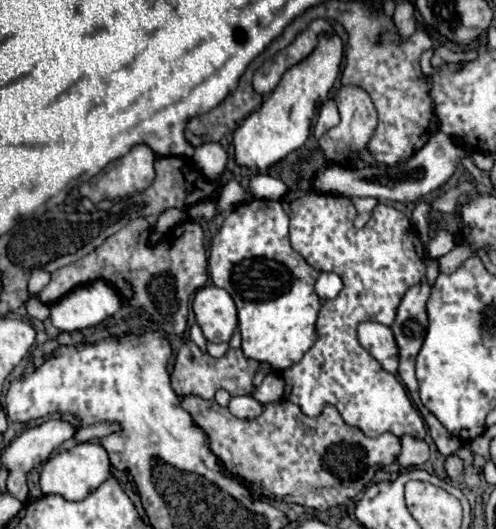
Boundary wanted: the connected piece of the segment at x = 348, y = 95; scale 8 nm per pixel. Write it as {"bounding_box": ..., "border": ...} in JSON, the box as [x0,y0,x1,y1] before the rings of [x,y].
{"bounding_box":[318,87,378,165],"border":[[[340,87],[338,93],[336,93],[336,101],[338,101],[338,109],[340,109],[340,125],[326,131],[318,143],[322,147],[322,151],[326,153],[326,157],[332,161],[332,163],[340,163],[340,165],[350,165],[352,159],[358,155],[356,151],[362,151],[366,149],[374,129],[376,129],[376,123],[378,123],[378,117],[376,117],[376,109],[374,109],[374,103],[370,99],[370,95],[360,89],[360,87]]]}

